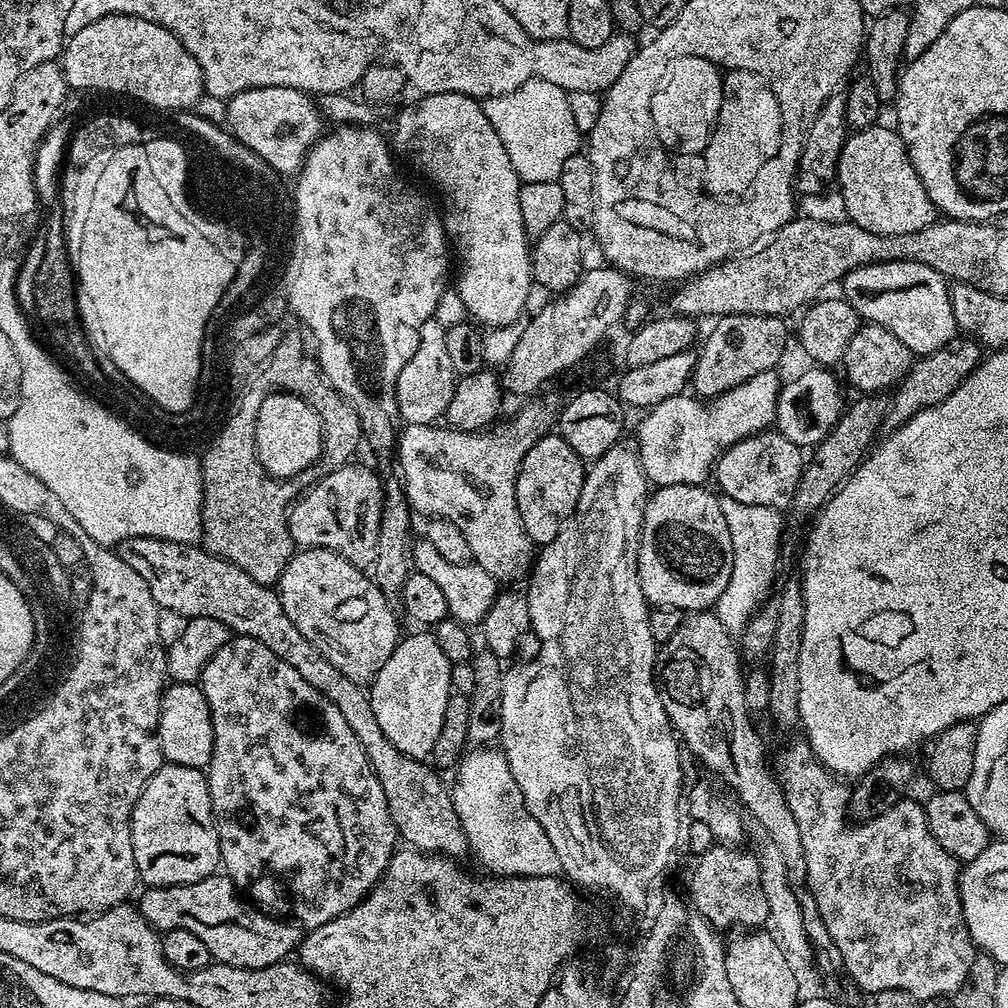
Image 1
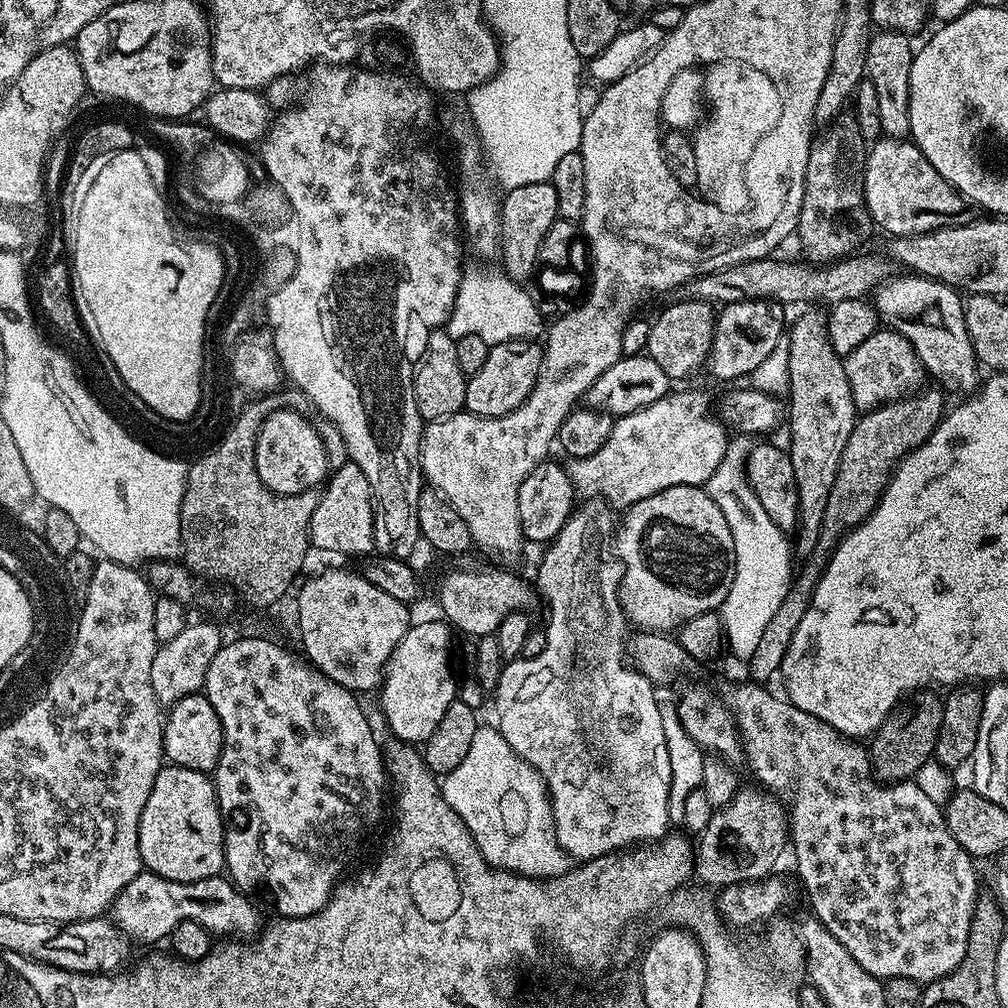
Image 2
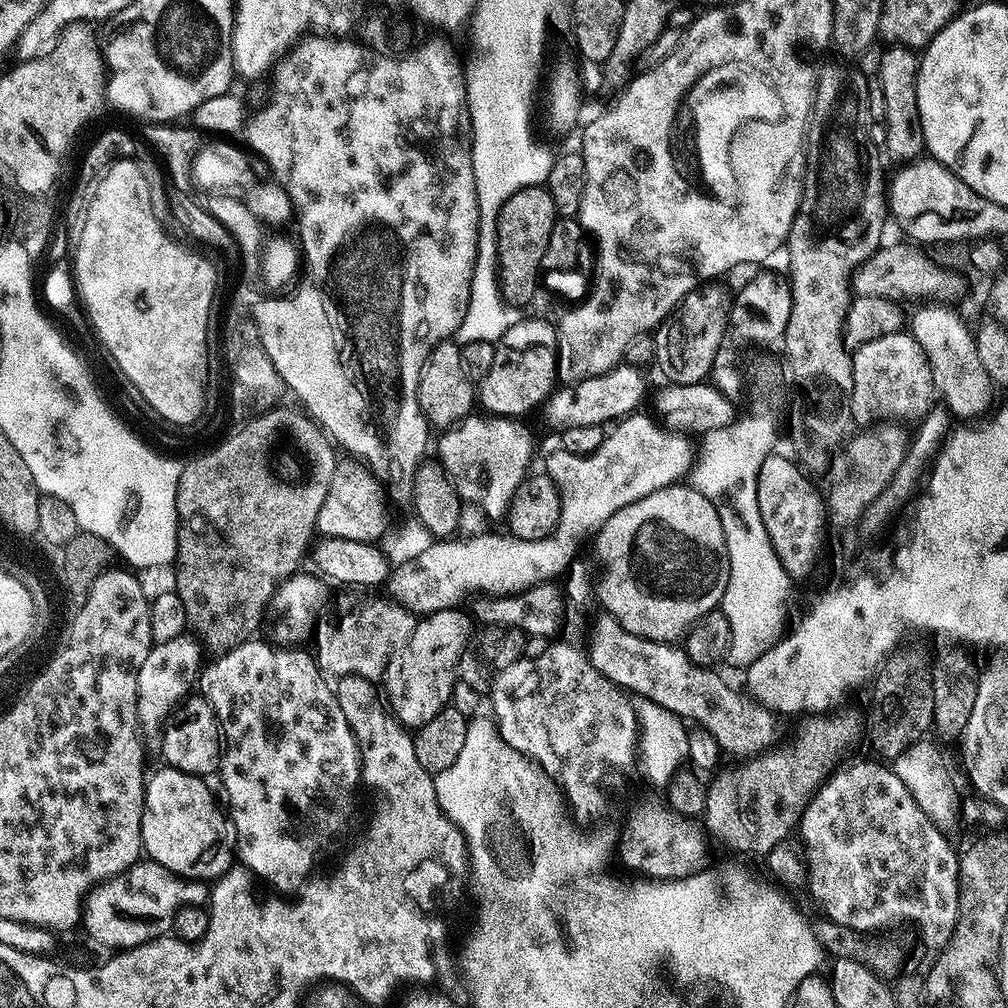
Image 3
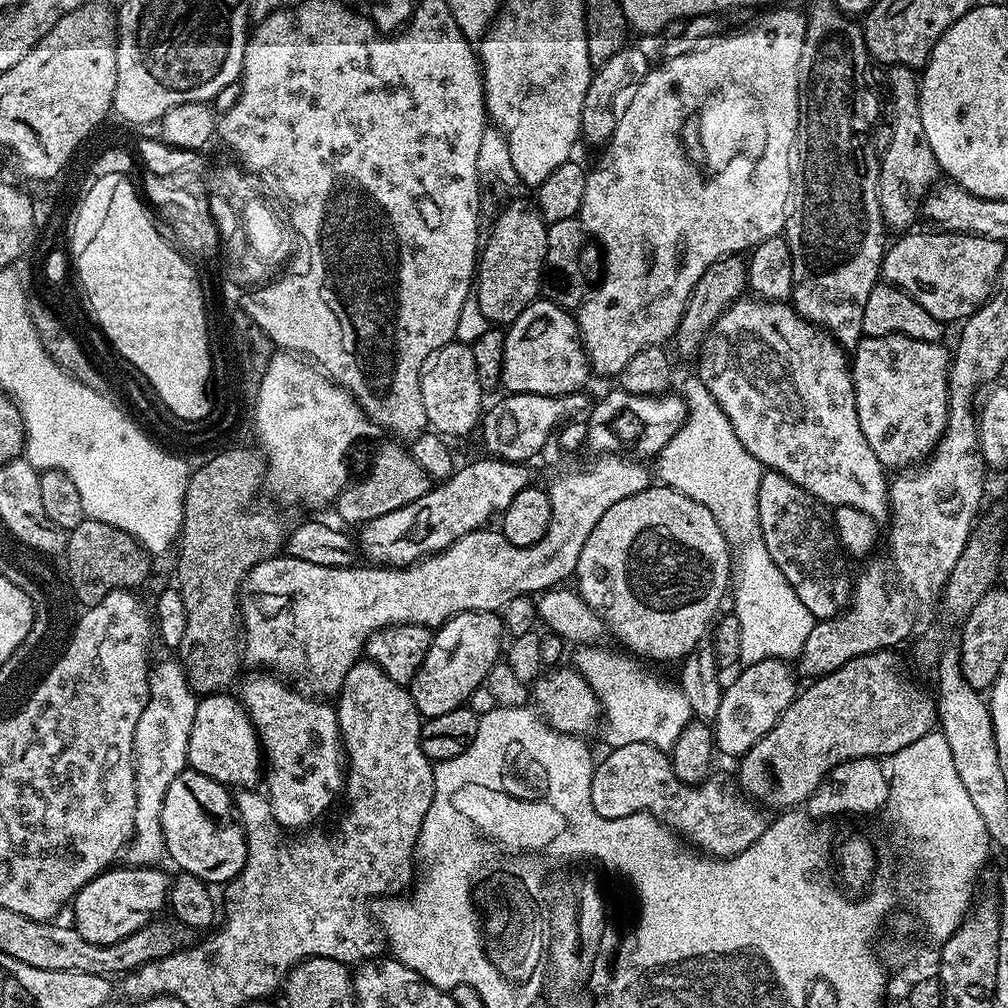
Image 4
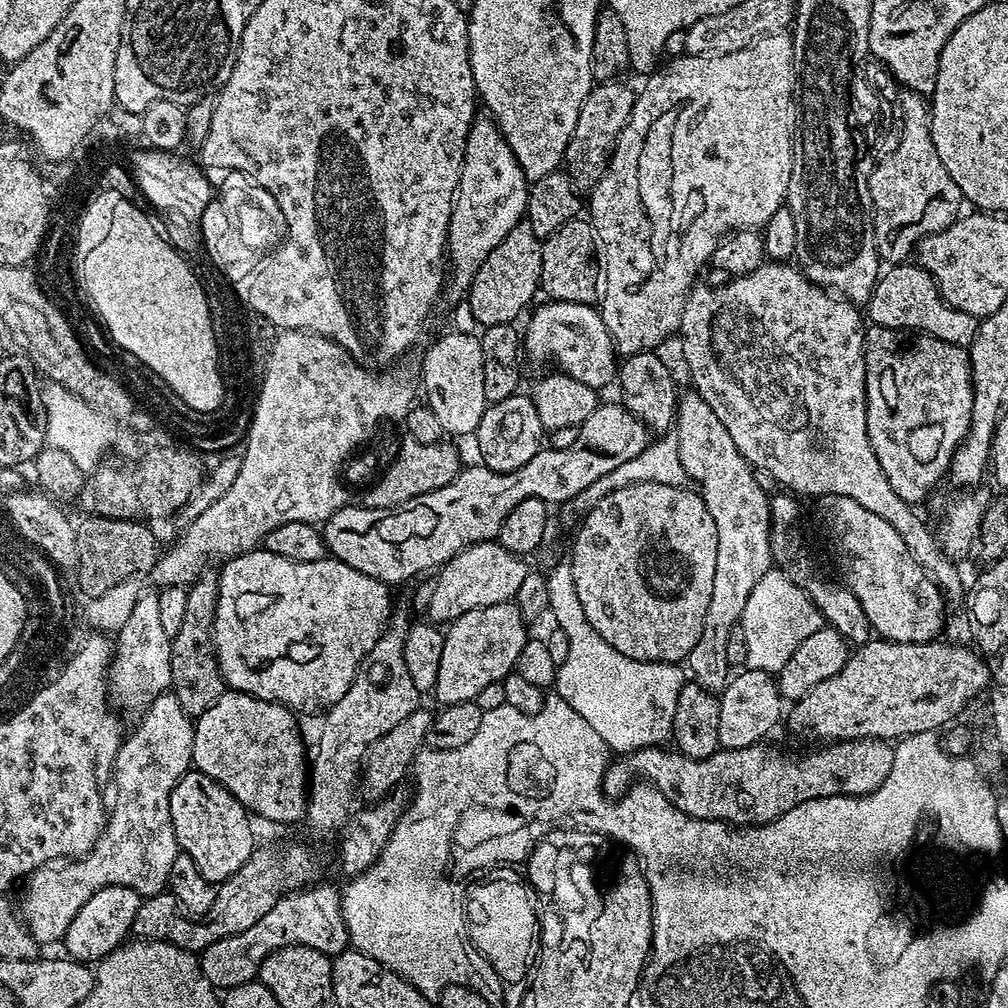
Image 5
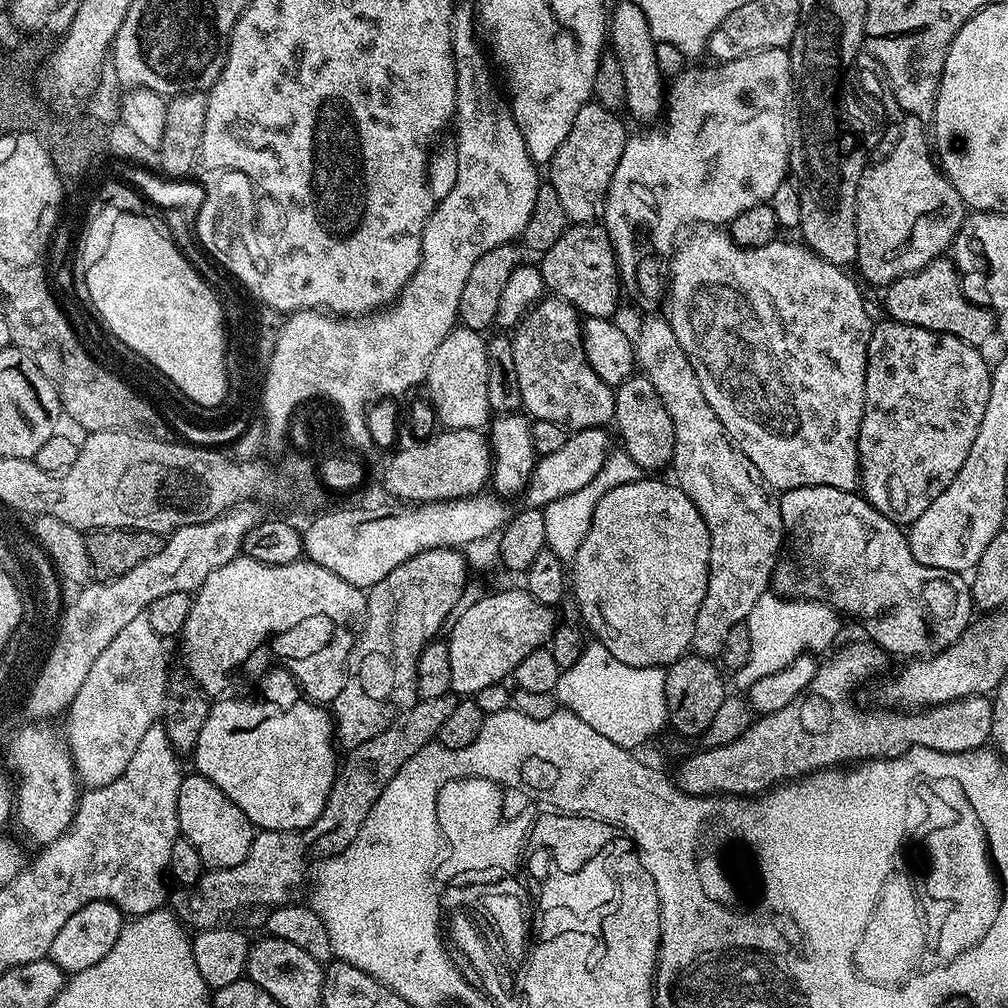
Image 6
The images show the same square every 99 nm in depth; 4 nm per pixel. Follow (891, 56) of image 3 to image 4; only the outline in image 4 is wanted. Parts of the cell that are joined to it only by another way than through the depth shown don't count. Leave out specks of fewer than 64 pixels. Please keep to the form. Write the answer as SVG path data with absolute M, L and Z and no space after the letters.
M893 64L887 69L888 92L892 95L892 120L890 142L879 157L878 202L884 223L889 229L908 230L918 220L918 209L941 175L940 164L926 142L926 130L922 127L920 109L920 76L917 69Z

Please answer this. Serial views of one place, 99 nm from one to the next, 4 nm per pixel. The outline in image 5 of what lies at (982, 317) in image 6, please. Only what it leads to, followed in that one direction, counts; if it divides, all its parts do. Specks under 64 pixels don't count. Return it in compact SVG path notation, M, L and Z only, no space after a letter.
M916 262L893 264L881 271L866 305L866 316L877 328L898 328L913 334L942 338L942 342L966 349L974 342L978 323L977 317L946 303L940 297L936 280Z

